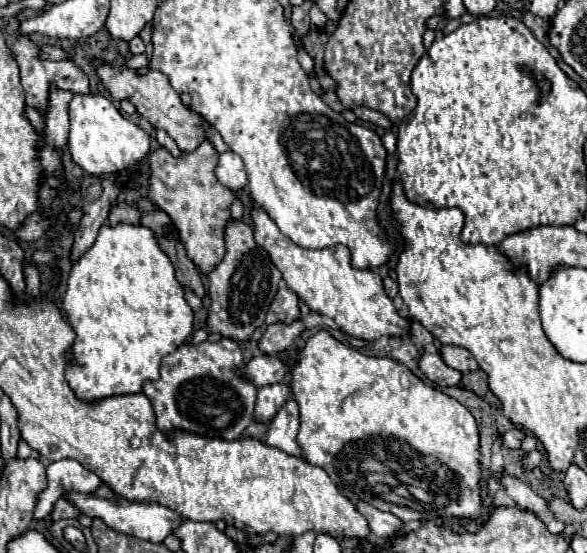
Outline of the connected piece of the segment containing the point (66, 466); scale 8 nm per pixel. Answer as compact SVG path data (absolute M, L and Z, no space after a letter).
M60 459L48 465L48 489L40 493L34 517L44 519L50 515L56 499L66 491L92 493L100 485L100 477L82 467L74 459Z

